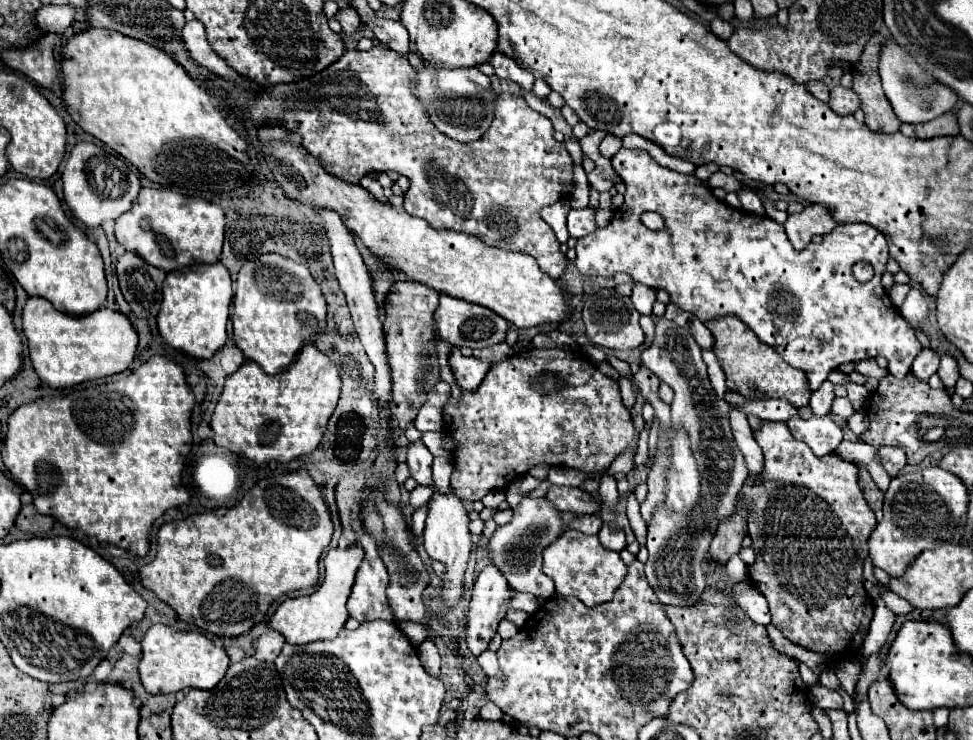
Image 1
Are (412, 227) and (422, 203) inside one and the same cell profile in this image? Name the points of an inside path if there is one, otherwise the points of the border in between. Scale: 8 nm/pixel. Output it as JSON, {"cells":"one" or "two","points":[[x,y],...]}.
{"cells":"two","points":[[404,211],[411,216],[426,220],[428,225],[435,230],[454,230],[455,232],[472,234],[485,242],[485,244],[491,246]]}

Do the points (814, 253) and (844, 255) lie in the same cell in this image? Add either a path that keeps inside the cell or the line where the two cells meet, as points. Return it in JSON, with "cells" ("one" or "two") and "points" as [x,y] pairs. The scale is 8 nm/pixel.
{"cells":"one","points":[[829,255]]}

